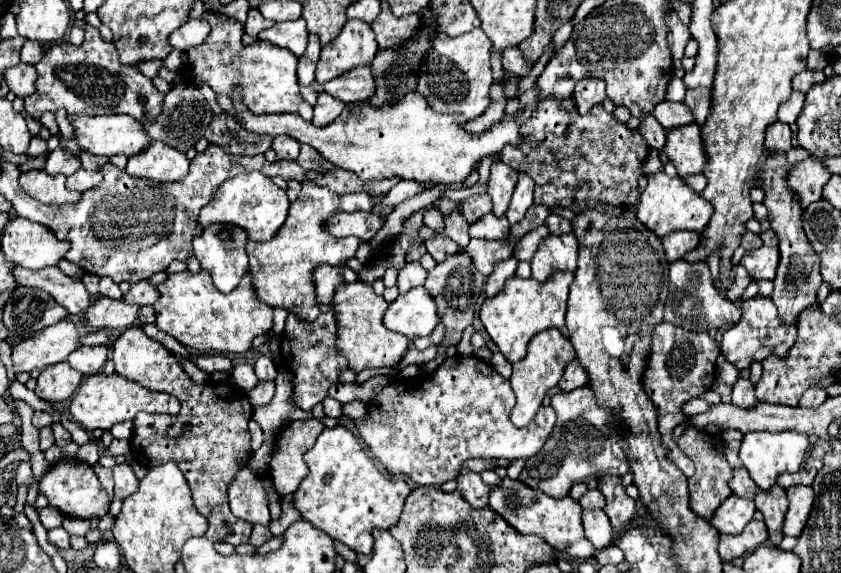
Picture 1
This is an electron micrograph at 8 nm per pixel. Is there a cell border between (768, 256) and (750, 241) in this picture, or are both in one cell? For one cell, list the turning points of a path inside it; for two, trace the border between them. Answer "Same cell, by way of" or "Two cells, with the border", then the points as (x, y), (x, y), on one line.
Two cells, with the border (740, 264), (742, 257), (744, 257), (744, 255), (748, 251), (760, 249), (760, 247), (763, 246)

